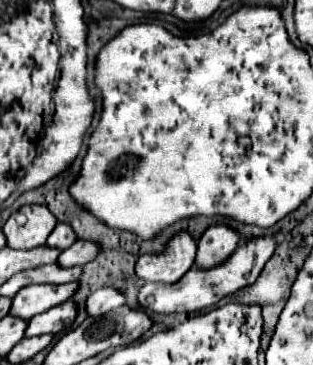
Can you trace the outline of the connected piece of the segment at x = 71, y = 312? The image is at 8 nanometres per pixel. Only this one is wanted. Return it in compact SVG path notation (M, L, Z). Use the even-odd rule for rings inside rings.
M73 301L61 303L59 307L51 307L51 311L45 311L43 315L35 315L31 321L27 321L27 331L25 337L35 337L35 335L57 335L63 329L71 327L77 315L77 307Z

